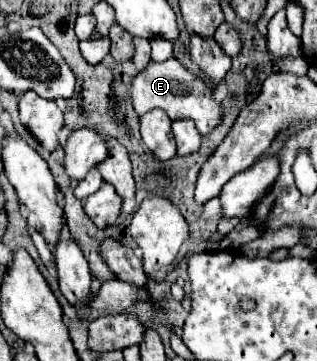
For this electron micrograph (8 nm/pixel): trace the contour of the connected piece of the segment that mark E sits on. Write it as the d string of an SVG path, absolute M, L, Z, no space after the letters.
M169 58L167 62L157 64L151 62L149 68L133 78L129 92L133 98L133 108L139 116L147 114L153 108L161 108L169 114L171 120L191 118L203 136L215 130L223 118L223 106L213 100L213 86L203 82L199 76L193 76L177 58Z

